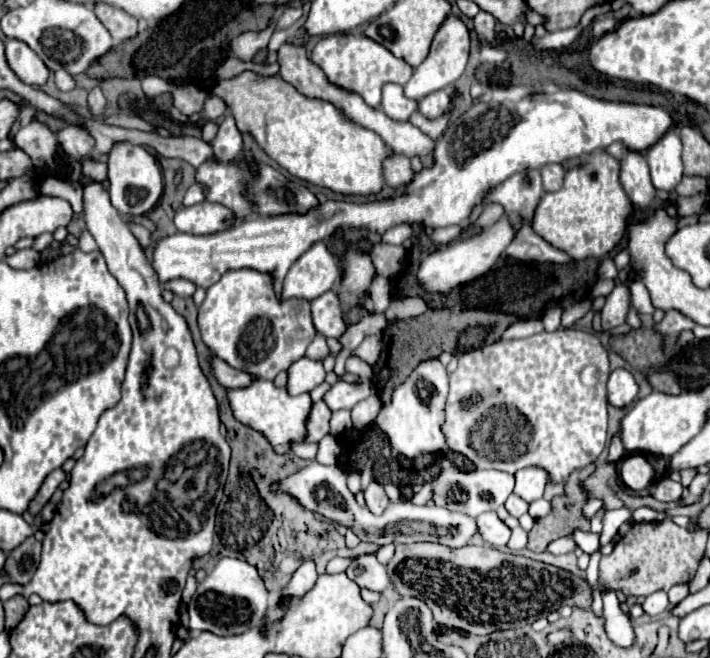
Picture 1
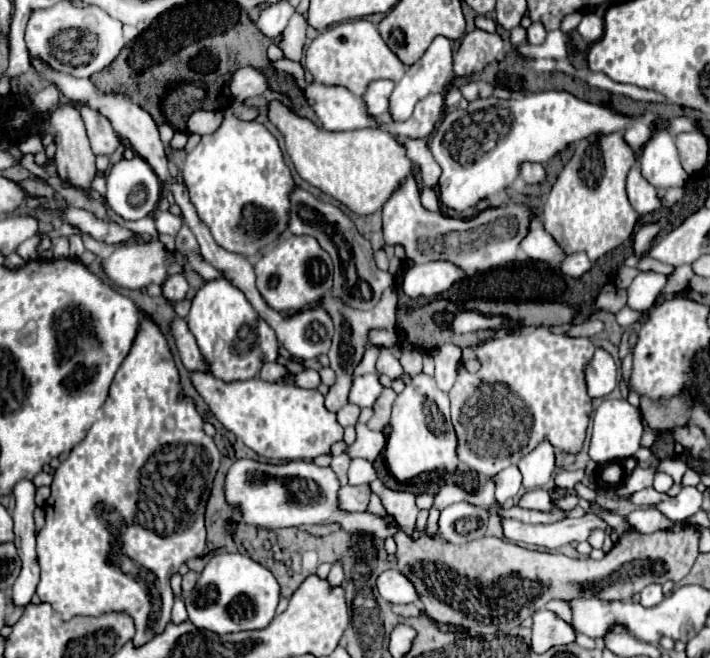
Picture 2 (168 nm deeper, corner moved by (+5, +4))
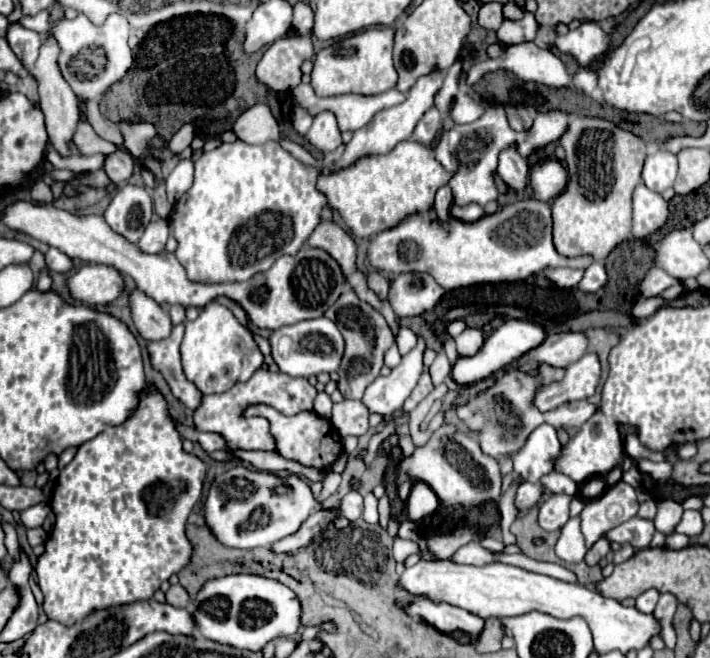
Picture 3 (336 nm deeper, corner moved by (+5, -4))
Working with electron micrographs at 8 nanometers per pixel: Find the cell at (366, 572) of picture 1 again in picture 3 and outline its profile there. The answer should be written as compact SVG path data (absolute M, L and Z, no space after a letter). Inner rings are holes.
M423 596L415 598L407 606L407 612L411 616L425 620L427 624L435 626L441 632L463 630L463 632L469 632L469 634L481 634L483 628L485 628L483 618L479 618L479 616L467 612L467 610L449 606L449 604L433 604L431 600L427 600Z

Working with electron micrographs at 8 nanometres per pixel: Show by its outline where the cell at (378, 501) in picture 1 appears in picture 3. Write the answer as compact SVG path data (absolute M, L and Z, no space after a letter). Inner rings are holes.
M323 510L313 512L313 514L299 526L299 530L297 530L295 534L291 534L291 536L287 536L287 538L283 538L283 540L277 540L275 544L269 546L269 550L275 552L275 554L291 554L291 552L307 546L307 544L321 532L321 528L323 528L327 522L333 522L335 516L339 516L337 510L333 510L333 512L323 512Z

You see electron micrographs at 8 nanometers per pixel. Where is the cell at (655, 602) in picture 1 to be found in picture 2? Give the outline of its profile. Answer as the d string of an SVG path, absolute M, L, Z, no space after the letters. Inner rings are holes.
M649 584L647 588L643 588L643 592L641 592L641 604L643 606L655 606L661 600L663 600L663 592L661 592L659 584Z

